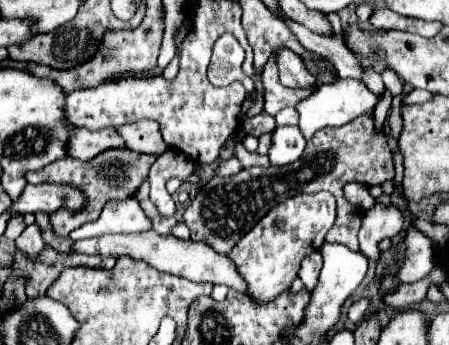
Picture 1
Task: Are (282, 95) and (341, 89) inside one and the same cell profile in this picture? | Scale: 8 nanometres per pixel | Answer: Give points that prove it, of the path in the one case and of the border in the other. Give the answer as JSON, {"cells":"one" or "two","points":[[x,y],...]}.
{"cells":"two","points":[[296,106],[301,101],[303,101],[303,99],[306,99],[307,97],[310,97],[313,93],[315,93],[316,88]]}

